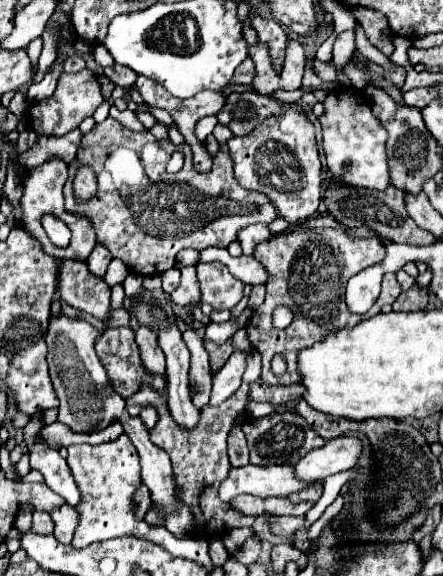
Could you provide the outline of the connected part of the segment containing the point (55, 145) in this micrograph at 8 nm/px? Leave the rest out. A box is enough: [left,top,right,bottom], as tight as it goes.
[20,130,82,168]

